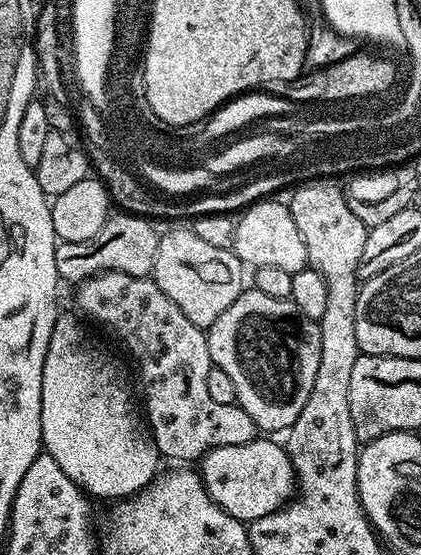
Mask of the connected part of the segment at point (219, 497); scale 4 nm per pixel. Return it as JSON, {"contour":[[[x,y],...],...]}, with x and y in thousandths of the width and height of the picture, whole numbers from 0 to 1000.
{"contour":[[[610,787],[594,798],[518,805],[477,825],[470,850],[492,888],[551,933],[596,942],[672,915],[701,890],[703,852],[682,807],[641,787]]]}

